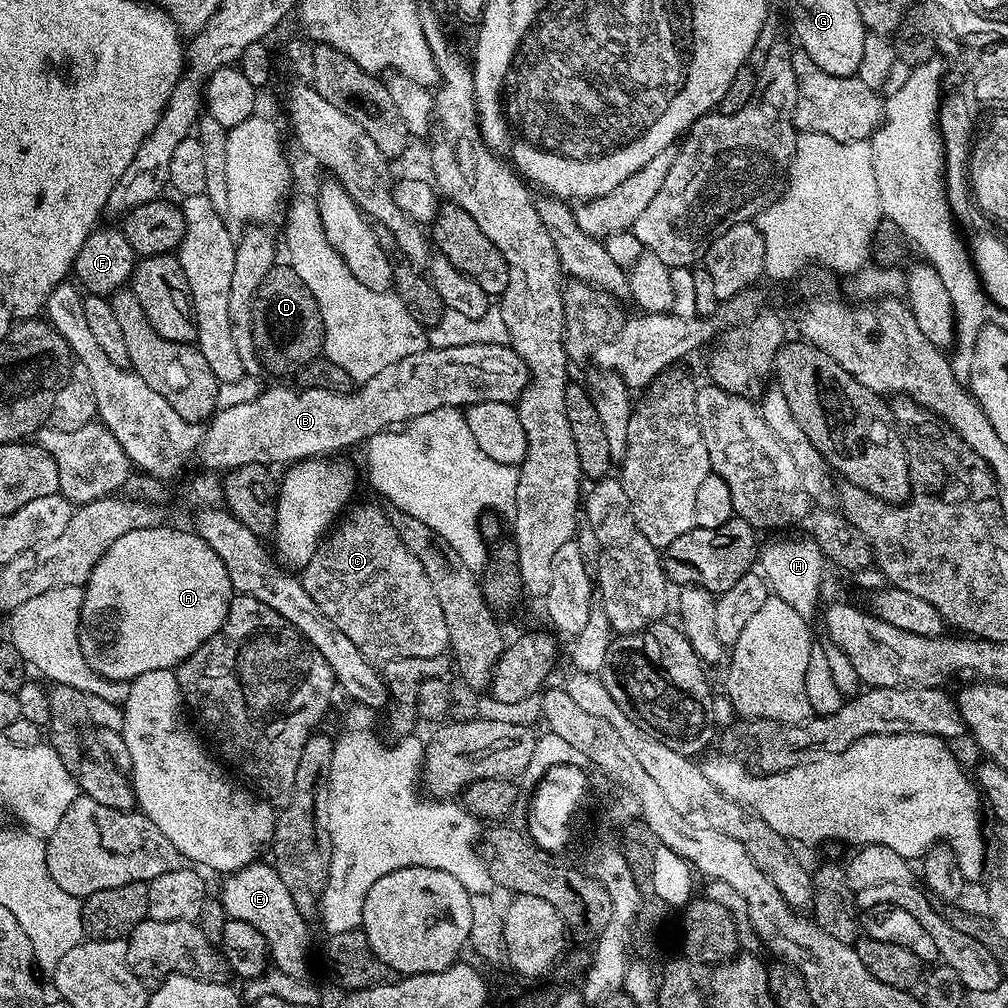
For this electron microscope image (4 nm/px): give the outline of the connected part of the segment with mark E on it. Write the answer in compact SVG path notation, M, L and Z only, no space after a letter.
M255 862L223 877L218 899L229 917L250 922L262 938L266 938L268 955L275 971L290 974L290 978L308 980L312 968L312 936L308 933L309 922L296 908L290 893L275 872L271 863Z

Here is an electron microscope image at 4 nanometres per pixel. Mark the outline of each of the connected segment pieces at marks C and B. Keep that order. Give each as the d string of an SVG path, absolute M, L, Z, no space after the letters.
M370 504L354 508L321 540L314 558L304 565L302 579L306 594L318 602L318 610L322 610L322 614L326 614L326 618L330 618L330 622L334 622L334 626L338 626L338 630L342 630L342 634L346 634L370 661L429 660L444 656L449 651L446 618L442 618L442 606L438 606L434 586L430 586L426 570L422 570L422 562L418 562L402 538L398 538L398 530L394 530L385 509Z
M475 344L445 348L429 346L418 354L410 354L410 358L402 358L399 362L384 367L380 373L374 374L374 378L363 381L359 387L350 392L301 387L268 388L253 400L244 400L241 404L230 405L229 408L221 407L204 428L204 438L200 441L198 449L198 460L208 467L205 469L227 470L247 464L291 466L301 460L328 458L333 454L343 453L340 452L343 448L352 448L360 443L363 445L397 426L403 426L408 421L422 414L430 414L439 408L464 410L482 402L515 405L526 390L528 377L526 362L522 362L520 355L508 344Z

